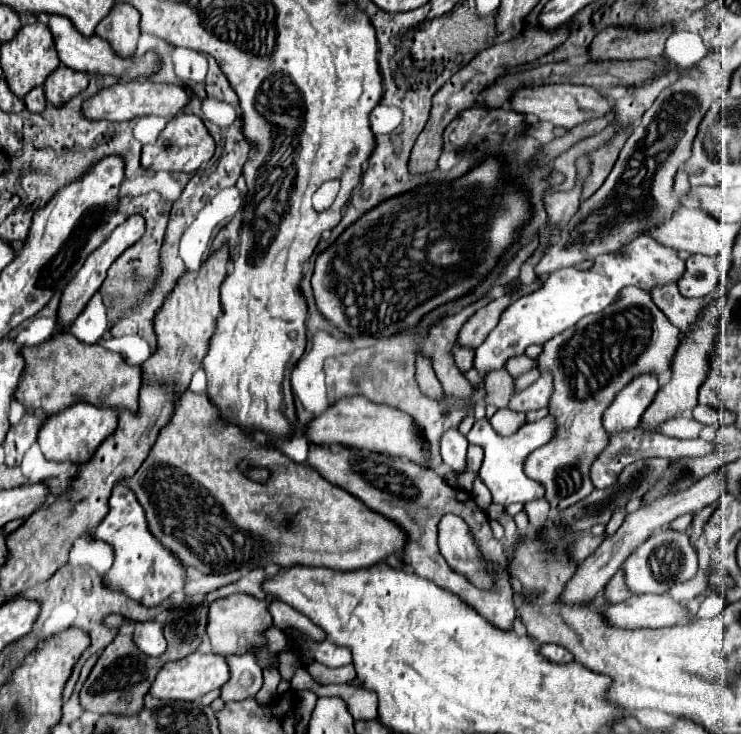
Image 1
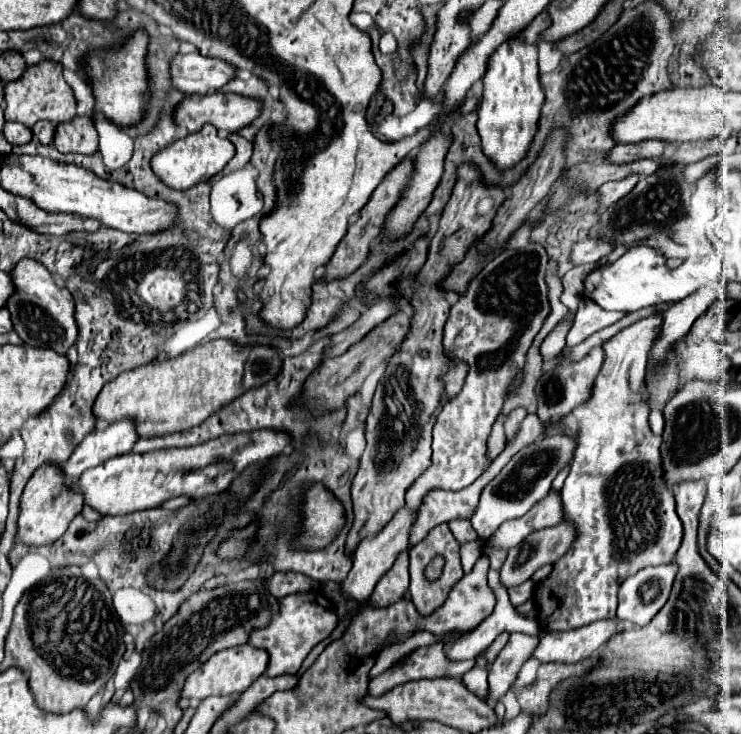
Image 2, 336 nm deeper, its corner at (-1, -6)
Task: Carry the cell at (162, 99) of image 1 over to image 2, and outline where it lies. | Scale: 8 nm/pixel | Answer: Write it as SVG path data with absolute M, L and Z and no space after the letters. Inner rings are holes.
M212 92L212 94L204 94L204 96L186 96L172 112L174 124L186 128L188 132L196 132L202 128L202 124L210 122L214 124L220 132L224 134L232 134L238 132L240 128L248 126L256 116L260 114L260 102L246 98L246 96L238 96L238 94L224 94L224 92Z

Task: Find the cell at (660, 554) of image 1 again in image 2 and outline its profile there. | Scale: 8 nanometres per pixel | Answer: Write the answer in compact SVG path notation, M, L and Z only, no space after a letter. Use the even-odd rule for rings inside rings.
M660 564L628 576L618 590L618 618L646 626L666 604L678 564Z

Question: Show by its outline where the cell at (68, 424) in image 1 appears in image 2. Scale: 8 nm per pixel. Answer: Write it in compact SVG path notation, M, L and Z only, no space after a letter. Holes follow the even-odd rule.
M212 340L204 346L182 352L176 358L144 364L120 374L102 388L94 400L92 412L98 420L108 424L132 420L140 438L182 432L190 426L198 426L242 392L272 380L278 368L280 358L272 348L238 348L230 340Z

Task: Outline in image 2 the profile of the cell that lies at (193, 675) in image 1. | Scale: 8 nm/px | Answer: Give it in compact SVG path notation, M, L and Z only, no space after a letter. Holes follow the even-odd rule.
M242 644L242 646L234 646L230 650L220 650L218 654L214 654L210 660L206 660L196 672L192 672L182 688L182 696L184 698L198 698L204 700L208 696L232 696L238 692L244 692L266 668L266 650Z

